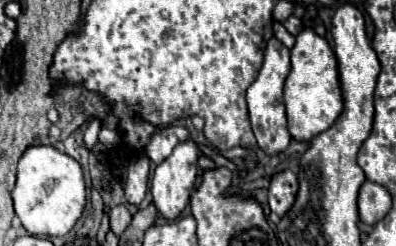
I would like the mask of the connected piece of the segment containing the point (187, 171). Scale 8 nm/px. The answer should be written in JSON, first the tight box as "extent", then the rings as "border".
{"extent":[151,141,204,221],"border":[[[183,141],[179,143],[173,153],[157,165],[155,173],[153,173],[153,181],[151,181],[151,193],[153,193],[153,203],[157,207],[157,211],[167,219],[167,221],[173,221],[181,215],[181,211],[187,207],[189,203],[189,197],[195,189],[195,181],[197,181],[197,159],[204,155],[199,151],[197,143],[195,141]]]}

